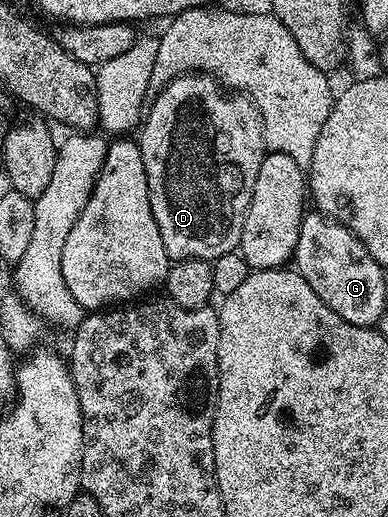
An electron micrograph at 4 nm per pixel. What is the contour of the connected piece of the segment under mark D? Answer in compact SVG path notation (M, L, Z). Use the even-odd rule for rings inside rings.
M208 74L178 76L150 100L137 131L137 142L149 185L149 205L172 260L213 261L236 250L253 197L253 184L257 182L257 169L261 169L265 154L262 117L251 99L242 93L228 94Z

